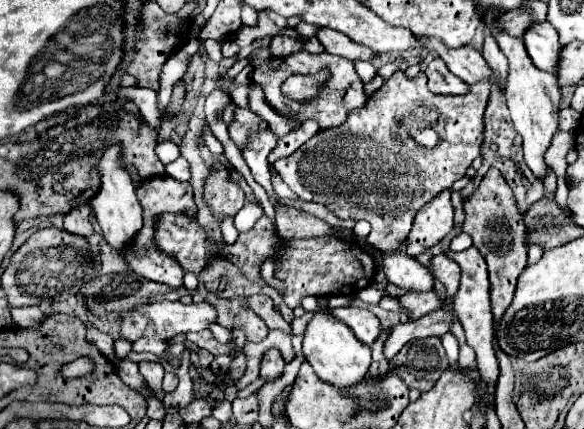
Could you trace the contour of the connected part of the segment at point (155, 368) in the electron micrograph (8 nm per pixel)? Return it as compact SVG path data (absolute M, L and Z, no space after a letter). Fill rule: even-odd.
M141 361L141 363L139 363L139 373L141 373L143 381L147 383L149 391L155 393L155 397L157 397L159 401L163 401L163 397L165 397L165 391L161 389L161 381L163 381L163 375L165 375L163 365L159 365L159 363L149 363L149 361Z

